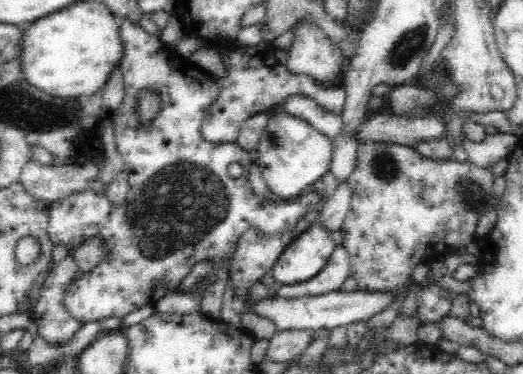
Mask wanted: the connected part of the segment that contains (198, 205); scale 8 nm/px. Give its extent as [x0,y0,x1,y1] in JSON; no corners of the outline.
[46,18,324,323]

